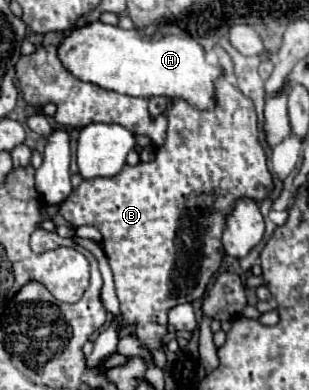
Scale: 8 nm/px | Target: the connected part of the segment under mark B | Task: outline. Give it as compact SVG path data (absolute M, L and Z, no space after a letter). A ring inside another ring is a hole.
M222 77L214 83L214 101L216 107L202 111L190 107L184 99L178 99L168 111L166 143L156 151L152 161L142 161L134 167L124 165L118 175L108 179L98 177L82 181L60 209L60 215L74 227L96 225L102 233L124 325L136 325L134 335L150 347L158 367L164 367L166 363L160 343L168 325L166 313L178 303L192 303L204 295L210 277L222 263L224 251L220 239L234 203L238 199L262 203L274 189L274 181L266 165L266 153L258 141L258 117L252 99Z

